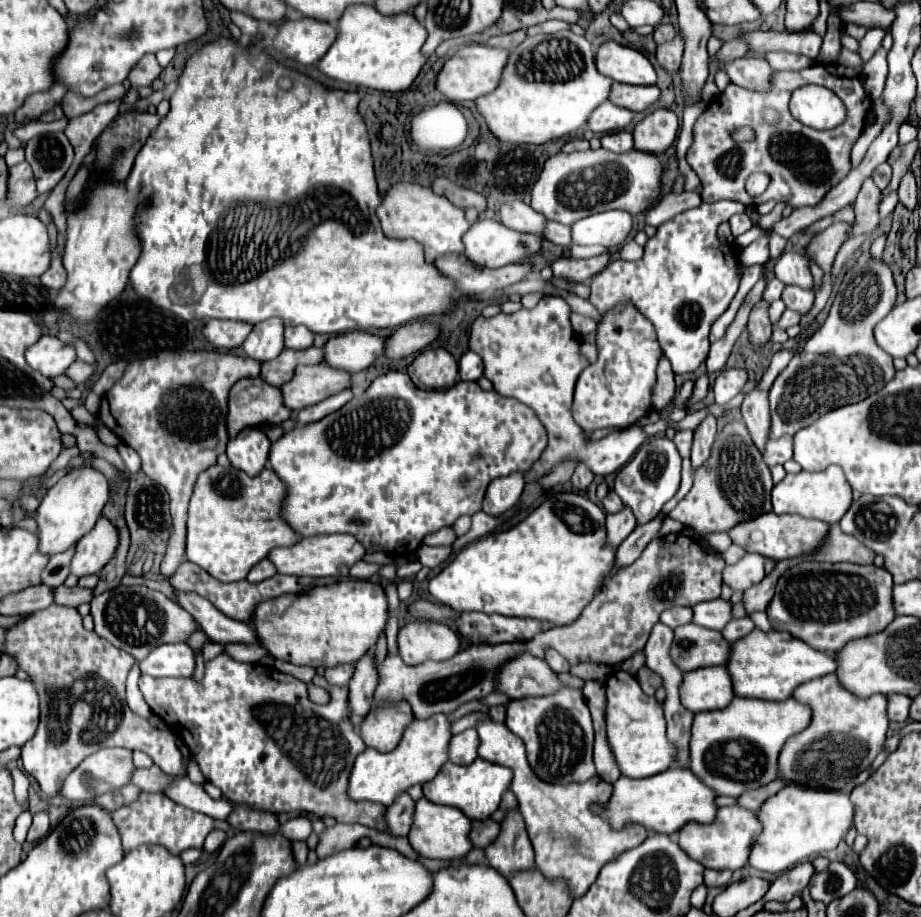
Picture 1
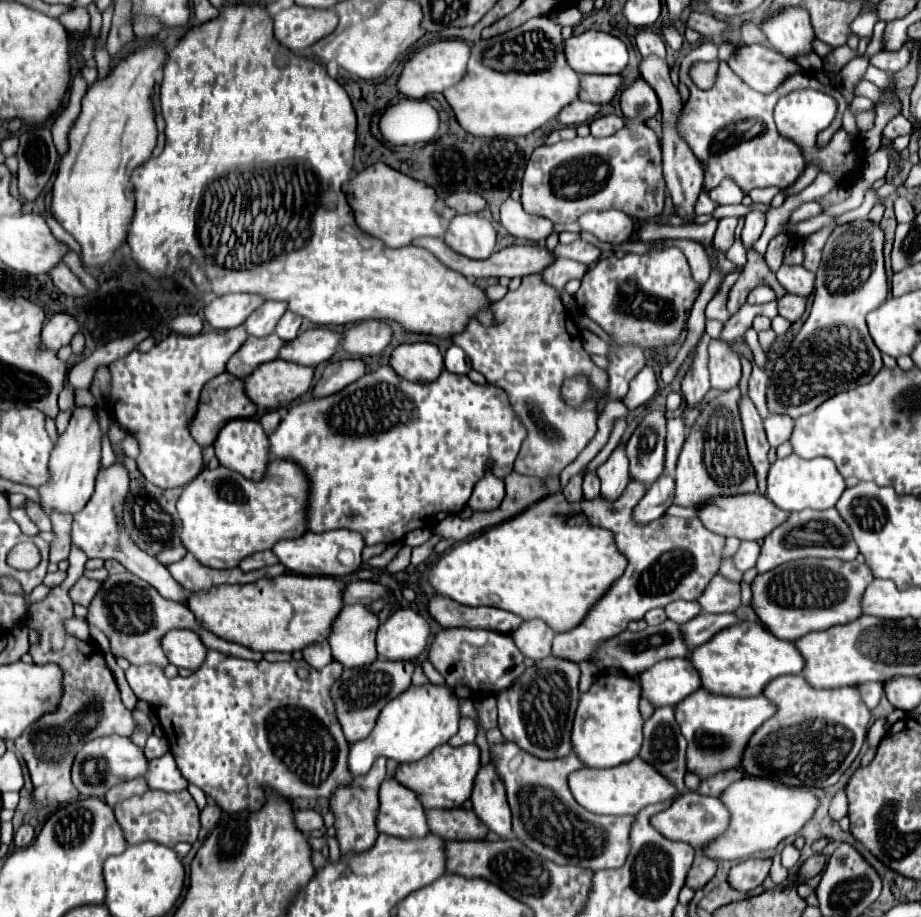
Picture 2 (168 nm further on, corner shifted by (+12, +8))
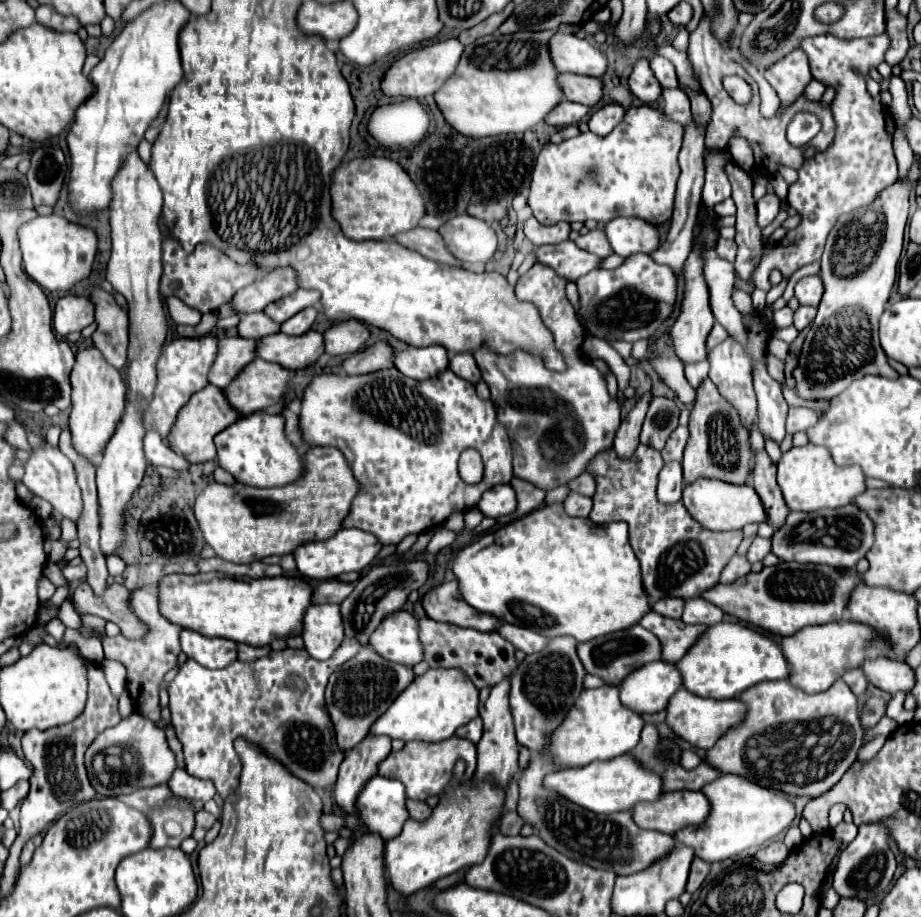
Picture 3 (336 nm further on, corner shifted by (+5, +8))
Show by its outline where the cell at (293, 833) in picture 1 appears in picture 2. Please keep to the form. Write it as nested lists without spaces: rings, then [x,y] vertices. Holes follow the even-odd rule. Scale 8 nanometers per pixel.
[[[305,809],[305,811],[297,811],[295,813],[295,823],[305,835],[309,835],[313,829],[321,829],[323,827],[323,817],[313,809]]]

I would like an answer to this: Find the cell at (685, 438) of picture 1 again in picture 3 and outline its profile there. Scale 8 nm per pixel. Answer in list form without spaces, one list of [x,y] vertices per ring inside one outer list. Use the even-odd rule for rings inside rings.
[[[678,425],[676,431],[672,433],[672,437],[668,439],[664,451],[662,451],[662,459],[666,463],[668,461],[680,461],[682,453],[684,453],[684,447],[686,447],[686,441],[688,441],[688,427]]]

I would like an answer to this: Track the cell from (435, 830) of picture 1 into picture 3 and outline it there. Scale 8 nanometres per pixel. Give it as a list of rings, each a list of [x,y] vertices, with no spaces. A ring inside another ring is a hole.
[[[380,775],[372,777],[358,797],[358,811],[368,829],[382,835],[382,839],[392,839],[402,831],[406,823],[406,791],[396,779],[384,779]]]

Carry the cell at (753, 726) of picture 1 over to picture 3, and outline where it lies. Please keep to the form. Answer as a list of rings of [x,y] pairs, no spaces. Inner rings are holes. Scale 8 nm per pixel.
[[[680,689],[676,691],[676,695],[672,695],[670,703],[668,703],[668,725],[672,727],[672,731],[676,735],[680,735],[684,741],[688,741],[694,749],[704,749],[708,751],[710,747],[714,747],[714,743],[724,737],[724,733],[728,733],[732,727],[740,727],[740,723],[744,723],[748,707],[746,703],[742,703],[740,699],[706,699],[700,695],[690,693],[688,689]]]

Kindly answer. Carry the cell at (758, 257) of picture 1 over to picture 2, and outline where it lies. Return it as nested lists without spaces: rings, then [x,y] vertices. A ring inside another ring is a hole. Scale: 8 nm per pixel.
[[[759,209],[749,211],[745,215],[745,225],[743,225],[743,231],[741,231],[741,241],[745,245],[753,245],[759,239],[763,227],[765,227],[765,213],[761,213]]]

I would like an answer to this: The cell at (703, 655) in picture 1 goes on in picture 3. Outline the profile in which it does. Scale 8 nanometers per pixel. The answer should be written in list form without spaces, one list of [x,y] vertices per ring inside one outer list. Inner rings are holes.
[[[634,625],[604,637],[596,637],[586,643],[578,643],[578,657],[588,673],[602,677],[608,685],[620,685],[626,679],[626,675],[630,675],[636,667],[662,659],[662,643],[644,627]]]

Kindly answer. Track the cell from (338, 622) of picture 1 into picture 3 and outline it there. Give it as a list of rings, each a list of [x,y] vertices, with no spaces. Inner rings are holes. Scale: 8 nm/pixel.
[[[166,575],[160,585],[160,611],[172,623],[206,637],[234,639],[252,647],[270,645],[272,639],[302,635],[304,611],[312,607],[312,585],[300,577],[231,578],[222,575]]]

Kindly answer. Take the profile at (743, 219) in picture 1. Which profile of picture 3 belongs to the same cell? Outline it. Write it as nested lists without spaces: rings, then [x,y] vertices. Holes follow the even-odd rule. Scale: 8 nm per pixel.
[[[720,237],[718,243],[716,243],[716,251],[718,251],[720,257],[724,257],[728,261],[734,261],[734,257],[736,257],[736,241]]]

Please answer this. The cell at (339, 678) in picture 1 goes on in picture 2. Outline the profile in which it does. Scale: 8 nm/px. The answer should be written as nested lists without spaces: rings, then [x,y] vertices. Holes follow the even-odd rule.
[[[321,641],[321,643],[311,643],[309,647],[303,649],[303,659],[311,665],[311,667],[325,667],[329,661],[331,661],[331,649],[329,649],[329,643],[327,641]]]

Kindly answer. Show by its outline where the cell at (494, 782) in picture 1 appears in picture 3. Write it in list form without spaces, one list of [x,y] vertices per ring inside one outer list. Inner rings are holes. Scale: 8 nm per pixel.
[[[446,739],[444,743],[424,743],[424,741],[414,741],[404,745],[402,751],[398,753],[390,753],[384,763],[380,763],[380,775],[388,777],[388,779],[398,779],[404,783],[406,787],[406,795],[408,799],[422,799],[426,801],[428,797],[434,795],[442,795],[444,789],[448,789],[450,785],[456,785],[456,777],[454,777],[454,767],[458,761],[466,763],[466,777],[470,779],[474,769],[476,769],[476,745],[470,743],[468,739]]]

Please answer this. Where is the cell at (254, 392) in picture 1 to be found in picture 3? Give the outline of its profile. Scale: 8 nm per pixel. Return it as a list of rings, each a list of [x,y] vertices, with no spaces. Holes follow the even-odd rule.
[[[206,385],[202,391],[192,395],[192,399],[182,407],[182,411],[176,419],[176,425],[170,433],[172,447],[176,453],[184,455],[188,463],[204,463],[204,461],[216,459],[214,437],[220,431],[224,431],[228,425],[236,423],[238,419],[240,419],[240,413],[230,405],[224,389],[220,389],[216,385]]]

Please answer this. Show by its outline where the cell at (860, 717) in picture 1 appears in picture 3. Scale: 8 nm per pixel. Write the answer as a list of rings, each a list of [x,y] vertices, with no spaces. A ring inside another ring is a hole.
[[[786,679],[768,681],[750,687],[740,699],[748,705],[748,717],[706,753],[708,763],[722,773],[742,775],[788,795],[818,797],[842,779],[864,745],[858,699],[842,679],[816,695],[794,687]]]

